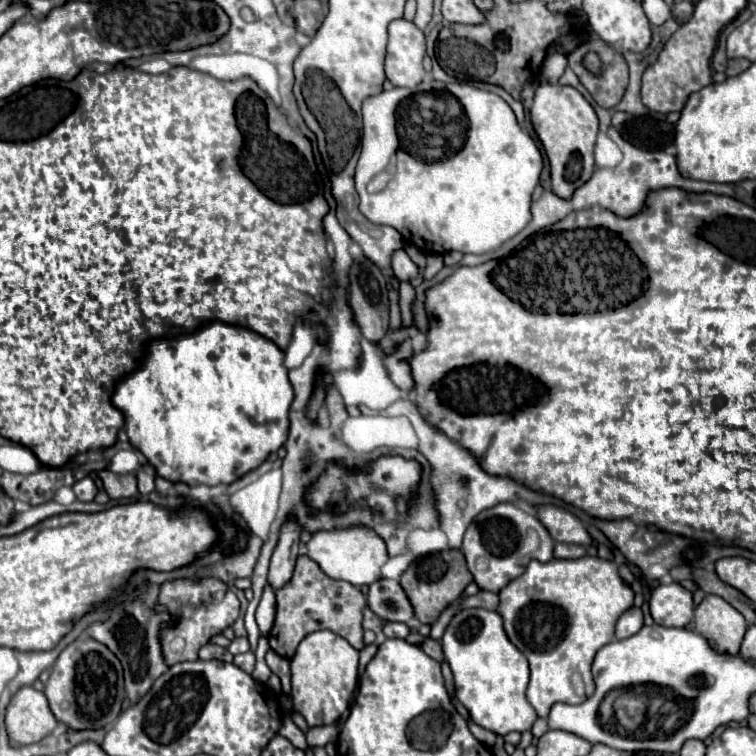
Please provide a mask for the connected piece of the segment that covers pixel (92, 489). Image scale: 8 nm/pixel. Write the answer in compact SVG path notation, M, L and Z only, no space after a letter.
M86 476L86 478L80 480L80 482L76 482L76 484L72 486L72 490L74 490L76 498L82 500L82 502L92 502L94 496L96 496L96 484L94 484L94 480L92 480L90 476Z

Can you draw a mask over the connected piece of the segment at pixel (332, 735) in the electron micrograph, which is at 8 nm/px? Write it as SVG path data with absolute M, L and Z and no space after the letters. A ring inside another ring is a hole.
M330 724L330 726L316 726L316 728L310 728L306 732L306 742L308 742L308 748L316 748L316 746L326 746L328 742L334 742L338 736L338 724Z

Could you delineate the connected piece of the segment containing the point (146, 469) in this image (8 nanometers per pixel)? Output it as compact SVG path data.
M140 466L136 478L138 478L138 490L140 490L140 494L150 494L154 490L156 470L152 466Z

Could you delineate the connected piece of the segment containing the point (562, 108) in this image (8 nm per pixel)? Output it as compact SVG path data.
M540 84L530 108L532 126L550 160L552 192L564 200L572 198L572 192L586 184L594 172L594 142L598 134L598 118L584 96L572 86Z

